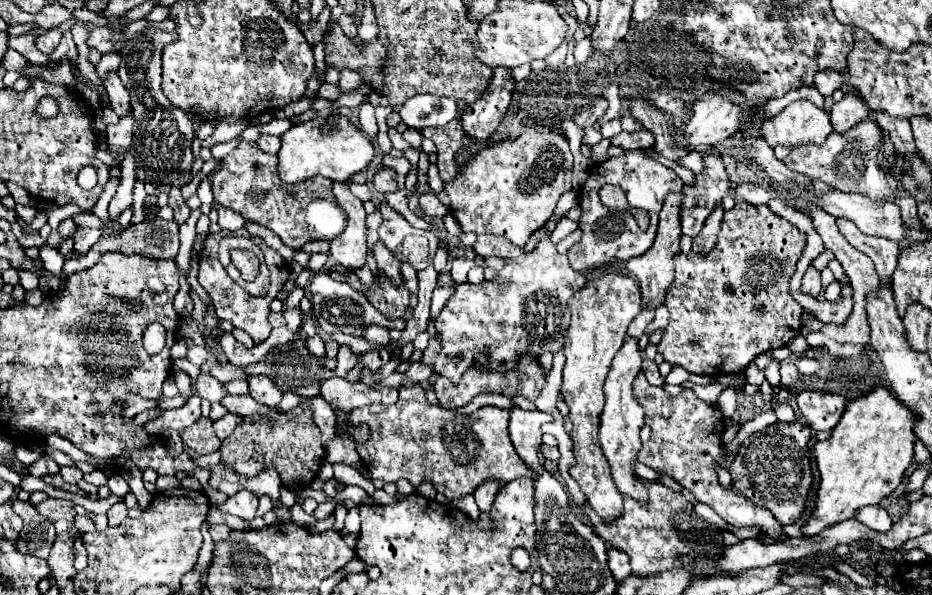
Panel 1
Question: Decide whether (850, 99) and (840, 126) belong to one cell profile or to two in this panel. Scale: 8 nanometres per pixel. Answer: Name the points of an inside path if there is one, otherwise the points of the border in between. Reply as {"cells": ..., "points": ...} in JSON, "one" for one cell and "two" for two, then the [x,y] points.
{"cells":"one","points":[[843,113]]}

